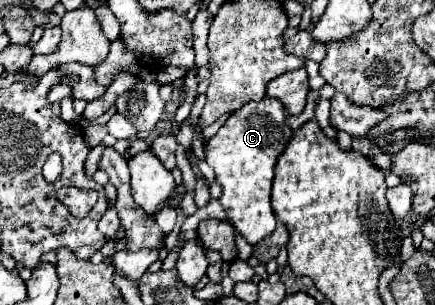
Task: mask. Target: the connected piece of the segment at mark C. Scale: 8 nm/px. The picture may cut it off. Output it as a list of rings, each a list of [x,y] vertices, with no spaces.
[[[264,96],[262,100],[250,100],[240,110],[232,112],[220,130],[204,144],[206,162],[212,166],[216,182],[222,186],[220,204],[232,226],[252,246],[276,228],[276,216],[270,206],[272,172],[276,156],[292,138],[292,130],[284,120],[284,106],[276,98]]]

